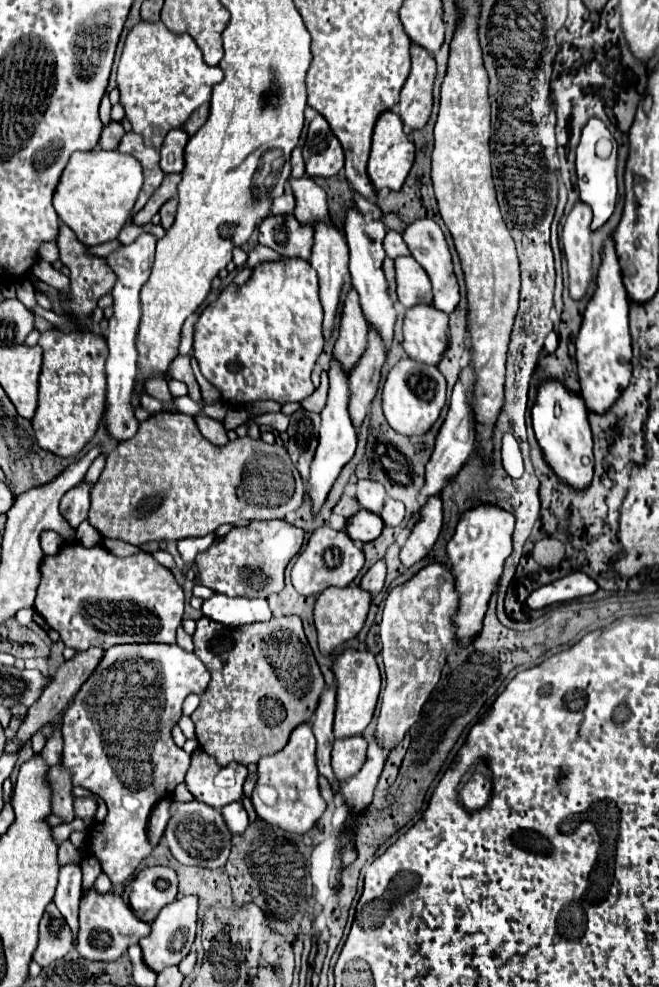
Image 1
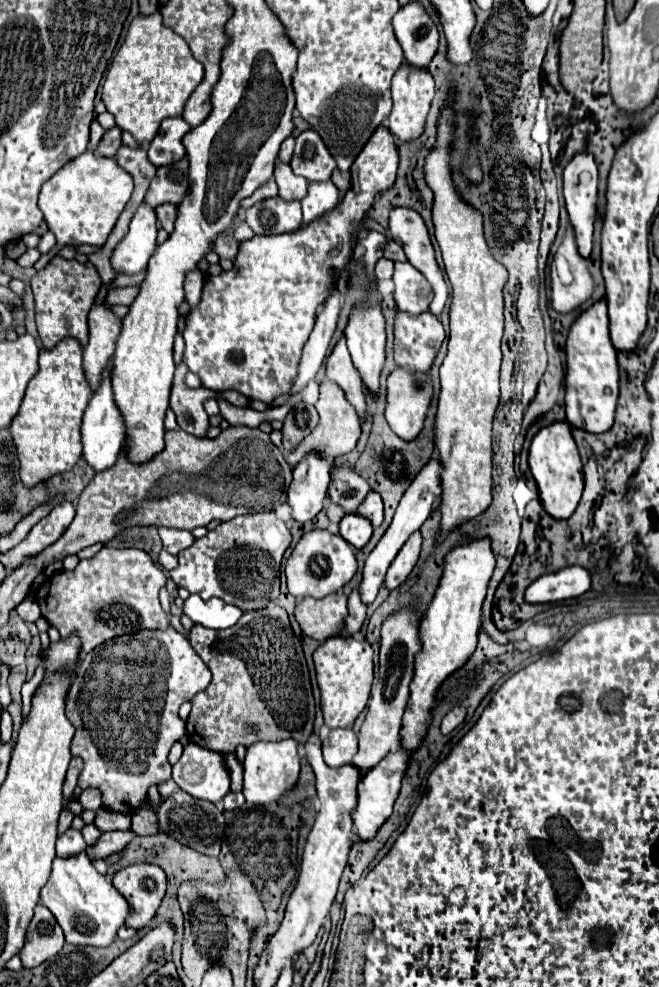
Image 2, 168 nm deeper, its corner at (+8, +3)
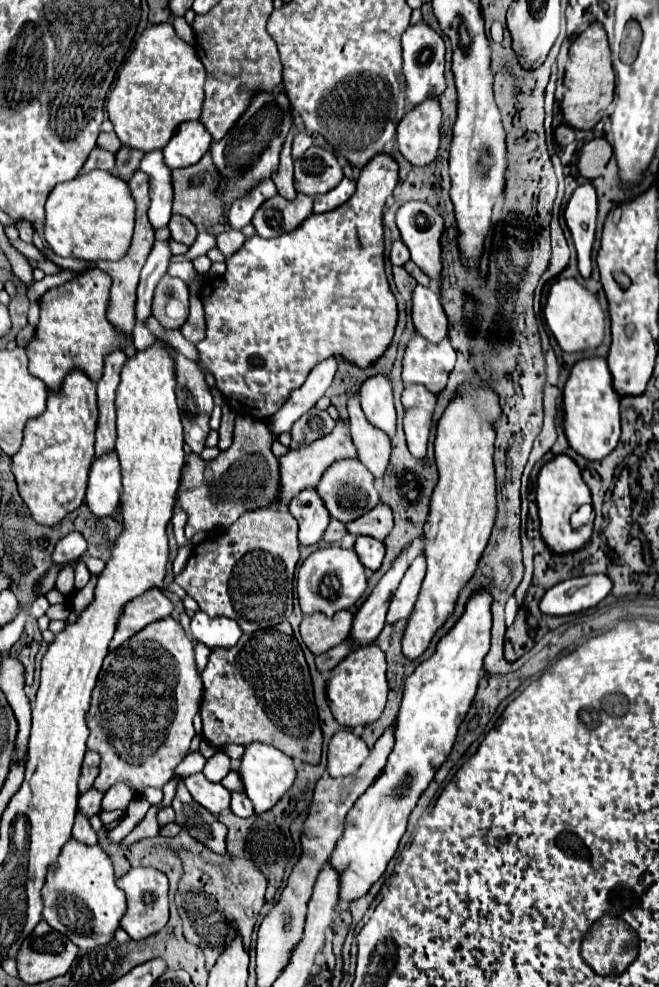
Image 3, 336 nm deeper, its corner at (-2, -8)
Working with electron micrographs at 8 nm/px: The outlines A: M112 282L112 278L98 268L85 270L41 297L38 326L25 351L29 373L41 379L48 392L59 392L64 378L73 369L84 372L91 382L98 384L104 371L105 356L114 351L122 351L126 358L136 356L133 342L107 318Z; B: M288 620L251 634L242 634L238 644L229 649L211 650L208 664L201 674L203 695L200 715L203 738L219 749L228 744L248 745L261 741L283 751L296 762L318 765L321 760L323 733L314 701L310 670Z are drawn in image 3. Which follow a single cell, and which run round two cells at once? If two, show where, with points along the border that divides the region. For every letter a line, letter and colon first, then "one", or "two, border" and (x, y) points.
A: one
B: one

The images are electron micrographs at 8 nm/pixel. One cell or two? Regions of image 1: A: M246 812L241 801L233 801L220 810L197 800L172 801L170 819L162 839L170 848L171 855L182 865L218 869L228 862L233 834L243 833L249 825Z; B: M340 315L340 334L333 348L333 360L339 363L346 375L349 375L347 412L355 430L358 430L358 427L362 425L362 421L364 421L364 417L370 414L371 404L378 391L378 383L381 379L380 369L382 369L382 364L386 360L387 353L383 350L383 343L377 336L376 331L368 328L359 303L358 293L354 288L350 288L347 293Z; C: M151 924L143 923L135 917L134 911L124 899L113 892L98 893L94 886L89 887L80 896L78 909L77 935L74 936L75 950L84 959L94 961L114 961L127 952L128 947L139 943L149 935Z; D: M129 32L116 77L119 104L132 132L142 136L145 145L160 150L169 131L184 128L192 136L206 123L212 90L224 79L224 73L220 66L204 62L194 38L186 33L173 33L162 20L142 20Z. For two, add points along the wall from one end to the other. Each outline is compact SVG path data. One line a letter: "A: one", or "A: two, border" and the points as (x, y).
A: two, border (220, 810), (221, 816), (232, 834)
B: two, border (369, 328), (367, 330), (364, 353), (349, 374)
C: one
D: two, border (208, 104), (205, 103), (198, 106), (183, 123), (183, 127)

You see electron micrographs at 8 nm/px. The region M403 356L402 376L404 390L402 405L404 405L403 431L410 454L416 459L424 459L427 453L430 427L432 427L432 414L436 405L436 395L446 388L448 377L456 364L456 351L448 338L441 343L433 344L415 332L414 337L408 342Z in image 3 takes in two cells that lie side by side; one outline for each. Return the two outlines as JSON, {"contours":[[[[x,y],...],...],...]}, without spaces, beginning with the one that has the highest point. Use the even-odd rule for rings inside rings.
{"contours":[[[[415,332],[407,346],[401,374],[404,387],[420,384],[434,395],[441,393],[457,360],[449,339],[433,344]]],[[[420,384],[405,386],[401,395],[407,447],[416,459],[424,459],[437,397]]]]}

